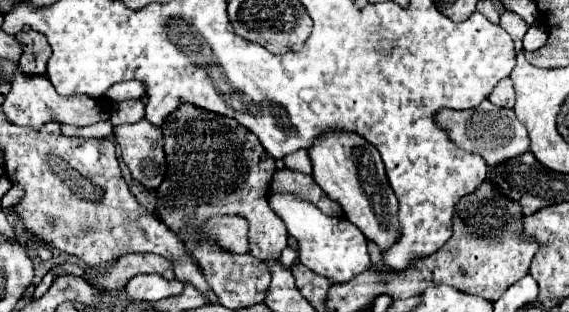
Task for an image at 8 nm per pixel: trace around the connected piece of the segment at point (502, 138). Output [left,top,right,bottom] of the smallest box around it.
[435,101,529,167]

